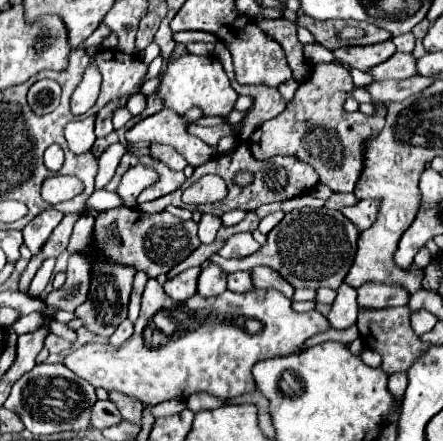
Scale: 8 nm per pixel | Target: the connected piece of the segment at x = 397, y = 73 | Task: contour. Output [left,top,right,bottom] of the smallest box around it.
[370,52,416,80]

